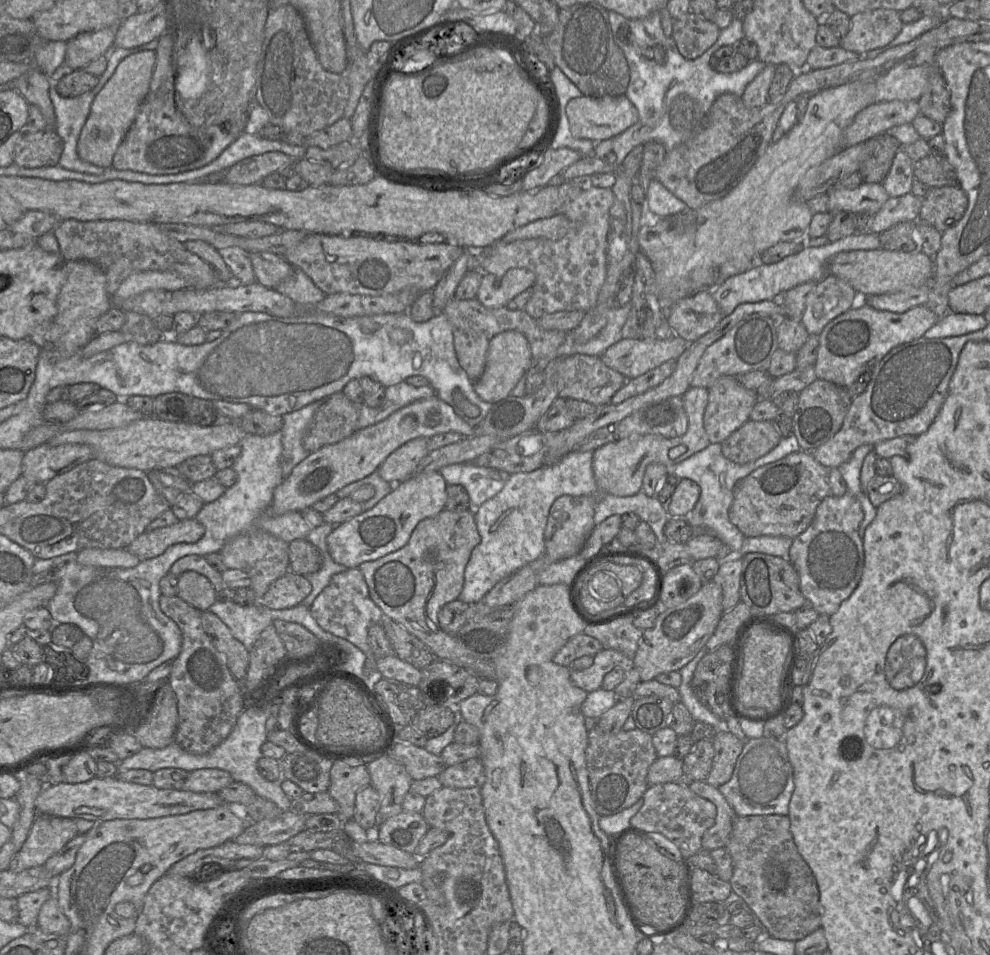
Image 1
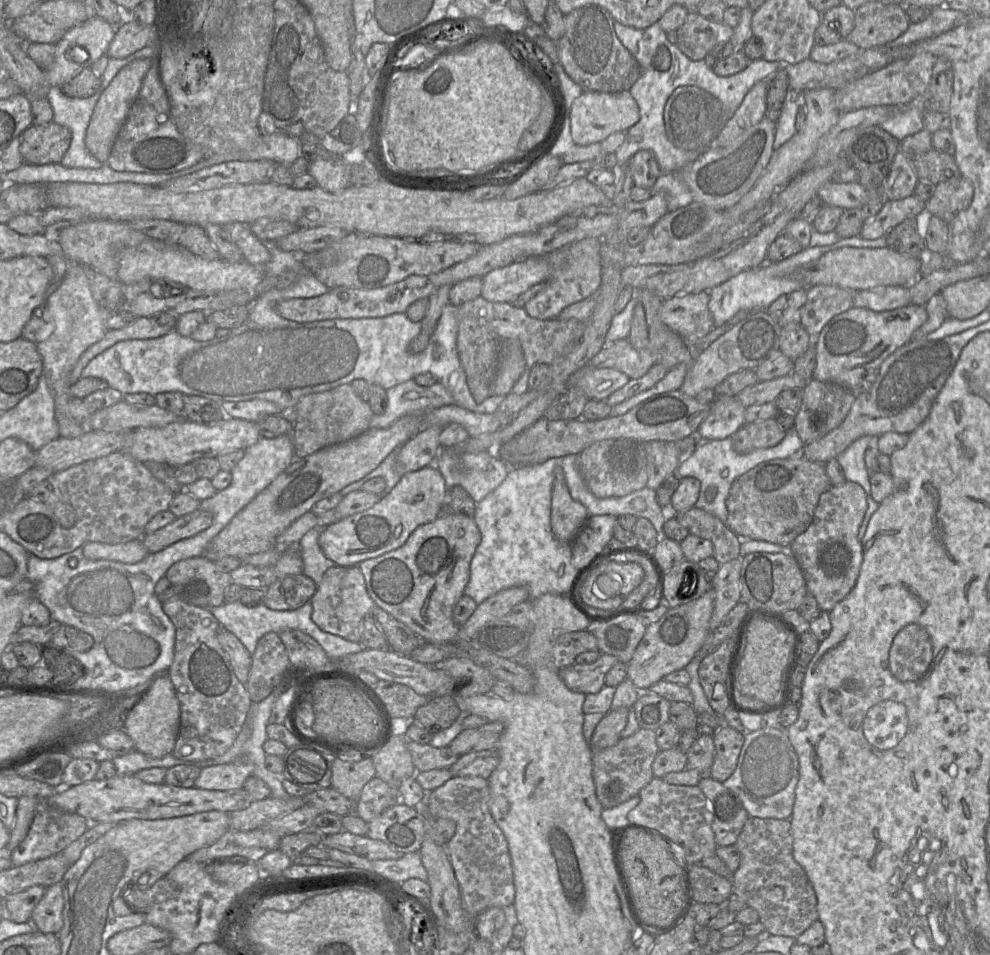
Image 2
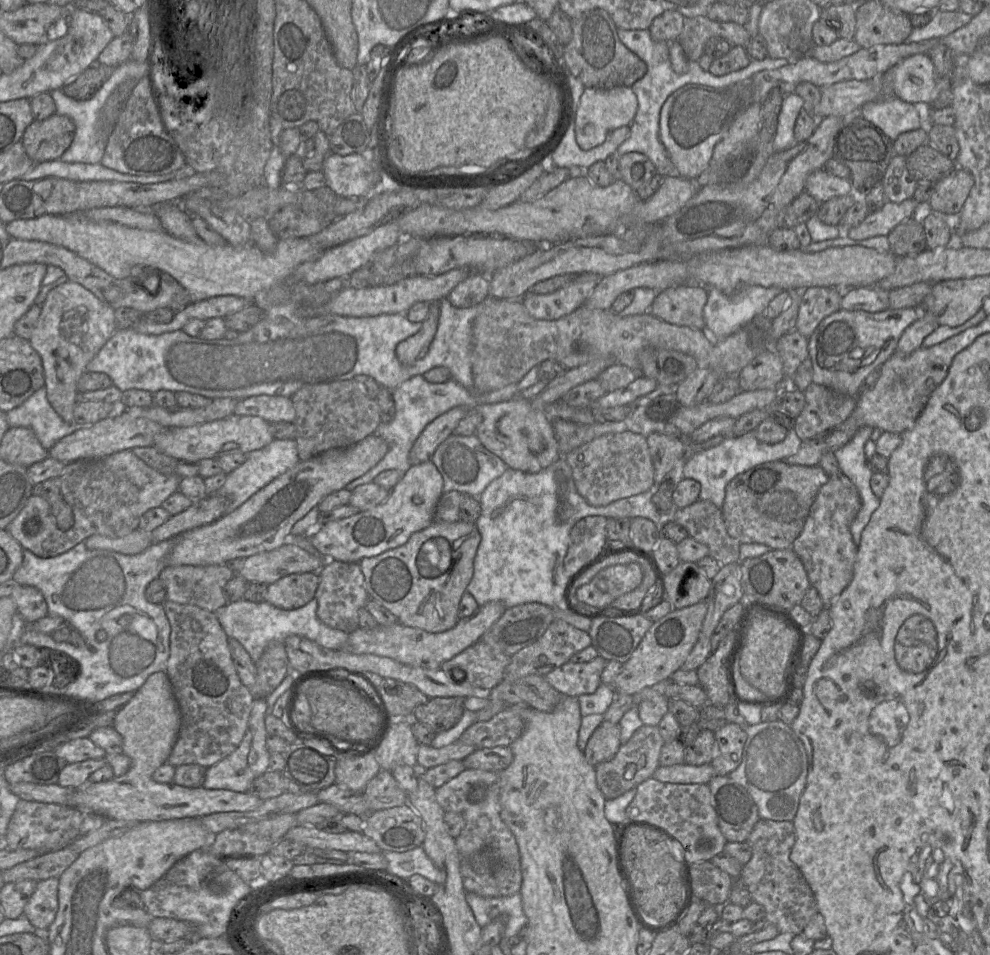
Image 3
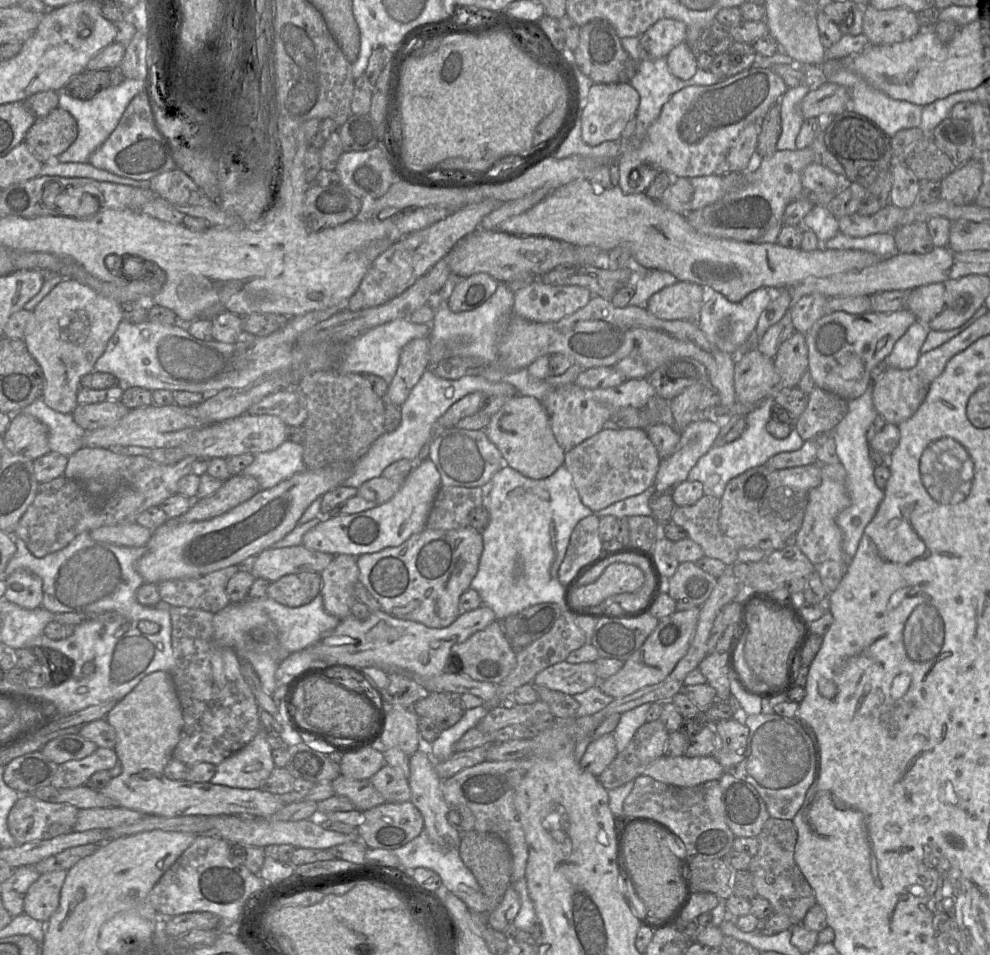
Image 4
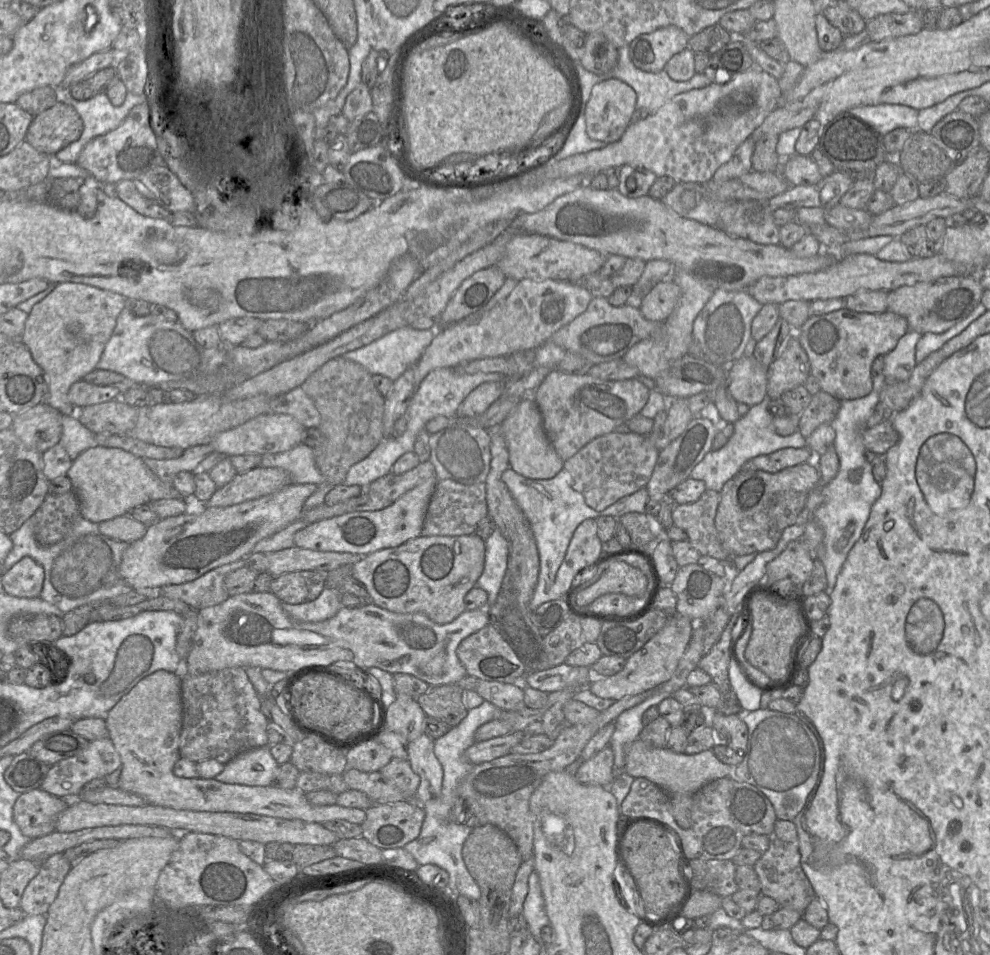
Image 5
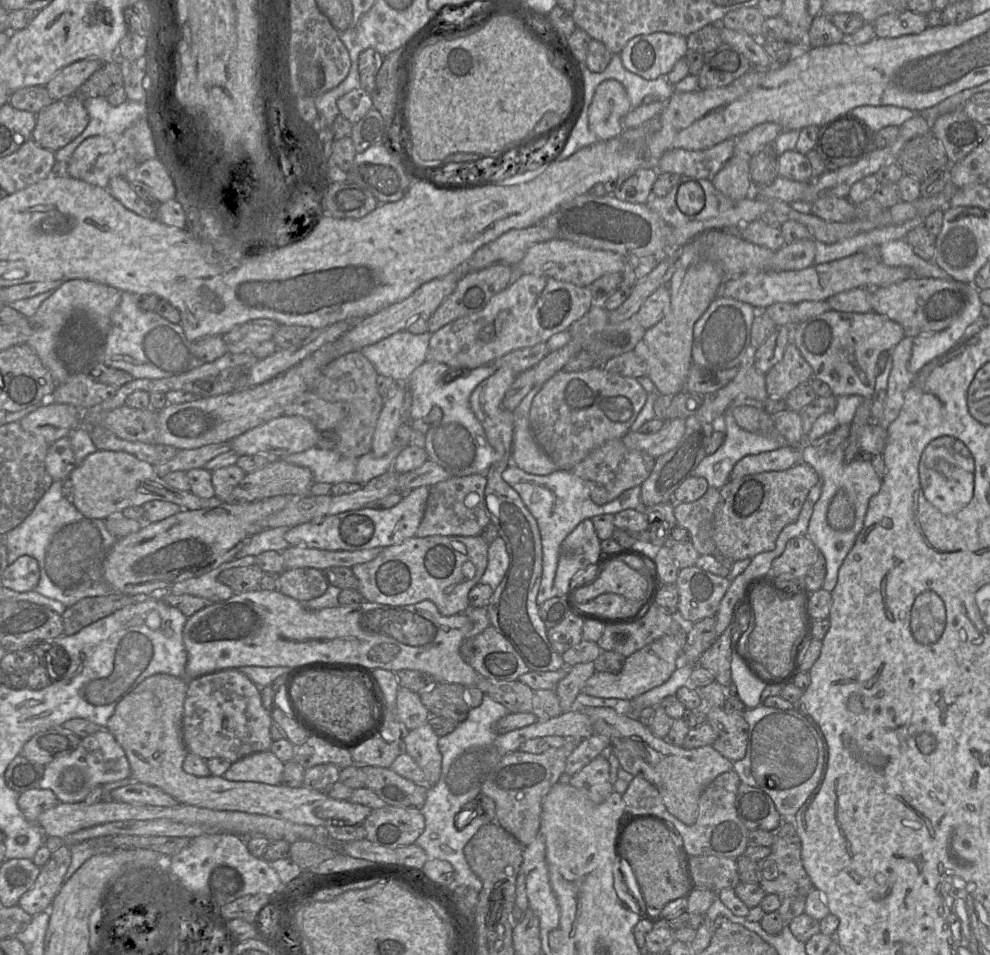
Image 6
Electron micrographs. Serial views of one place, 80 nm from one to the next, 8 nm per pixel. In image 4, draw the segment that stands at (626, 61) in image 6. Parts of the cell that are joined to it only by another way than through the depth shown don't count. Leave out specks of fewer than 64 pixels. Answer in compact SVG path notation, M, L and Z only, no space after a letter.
M663 18L653 24L639 37L645 58L655 60L666 57L670 51L686 40L687 26L672 18Z

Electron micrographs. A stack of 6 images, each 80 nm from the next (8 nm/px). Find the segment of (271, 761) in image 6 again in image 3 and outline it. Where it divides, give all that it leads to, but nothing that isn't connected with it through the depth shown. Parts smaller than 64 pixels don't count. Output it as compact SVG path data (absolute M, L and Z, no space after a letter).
M254 698L246 733L239 746L227 757L207 768L203 787L247 792L254 779L269 768L270 752L266 745L268 733L265 726L266 699Z

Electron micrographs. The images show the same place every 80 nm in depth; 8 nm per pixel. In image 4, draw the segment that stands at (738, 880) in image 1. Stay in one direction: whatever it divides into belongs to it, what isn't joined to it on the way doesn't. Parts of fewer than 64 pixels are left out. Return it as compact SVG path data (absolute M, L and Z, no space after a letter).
M770 817L756 837L759 849L748 868L758 896L769 901L773 913L787 916L792 926L802 924L808 910L816 904L815 892L795 861L797 837L797 829L792 820Z

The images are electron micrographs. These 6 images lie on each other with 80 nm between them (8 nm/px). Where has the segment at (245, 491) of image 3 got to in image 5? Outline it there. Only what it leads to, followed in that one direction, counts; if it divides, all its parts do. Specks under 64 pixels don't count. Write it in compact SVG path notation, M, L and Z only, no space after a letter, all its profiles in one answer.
M303 443L286 452L262 455L259 466L285 470L294 484L328 484L316 466L314 449Z

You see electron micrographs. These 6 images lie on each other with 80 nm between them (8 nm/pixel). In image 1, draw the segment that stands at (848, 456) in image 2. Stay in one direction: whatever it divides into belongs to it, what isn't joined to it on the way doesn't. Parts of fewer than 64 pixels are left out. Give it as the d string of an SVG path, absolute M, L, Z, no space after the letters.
M861 445L853 452L848 461L838 467L847 484L848 491L859 500L864 512L864 518L859 527L859 536L862 540L867 526L873 521L877 513L877 508L871 503L866 490L862 488L860 482L860 473L864 459L872 450L874 450L874 445Z

